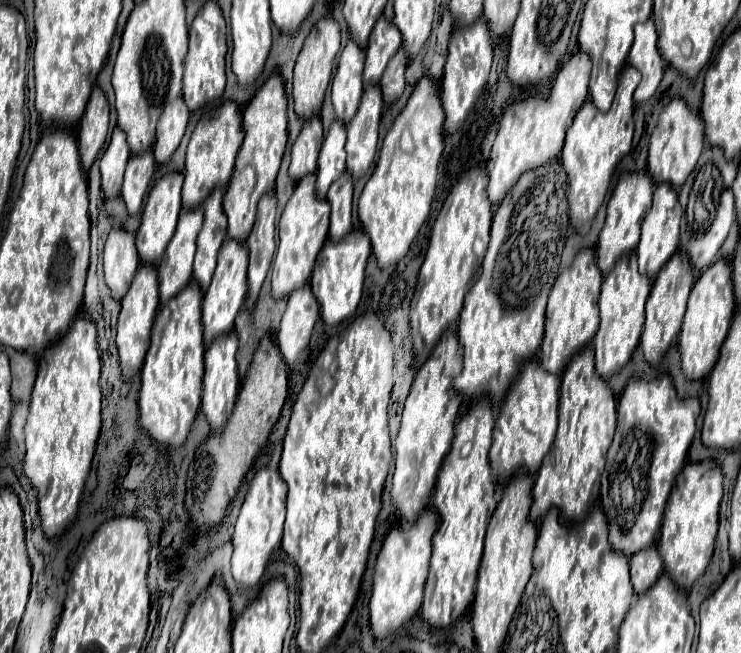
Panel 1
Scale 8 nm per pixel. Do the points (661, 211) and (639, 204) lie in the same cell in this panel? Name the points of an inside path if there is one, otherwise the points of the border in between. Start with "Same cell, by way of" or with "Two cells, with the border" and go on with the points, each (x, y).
Two cells, with the border (635, 250), (641, 237), (642, 223), (653, 203), (655, 184)

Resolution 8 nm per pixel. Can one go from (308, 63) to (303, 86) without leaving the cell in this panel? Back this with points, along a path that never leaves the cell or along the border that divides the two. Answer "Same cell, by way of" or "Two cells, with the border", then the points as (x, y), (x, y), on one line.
Same cell, by way of (307, 75)

